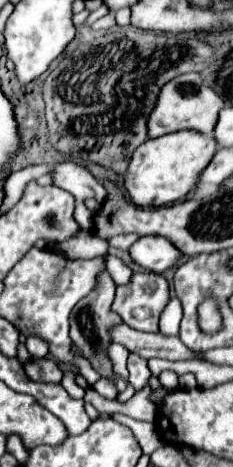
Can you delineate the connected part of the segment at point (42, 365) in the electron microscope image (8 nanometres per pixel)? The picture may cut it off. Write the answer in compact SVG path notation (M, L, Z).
M32 357L32 361L28 361L28 363L24 365L24 369L26 369L26 375L28 375L32 381L60 383L60 379L62 379L62 371L60 371L60 367L56 365L56 361L46 359L46 357L42 357L42 359L34 359L34 357Z

